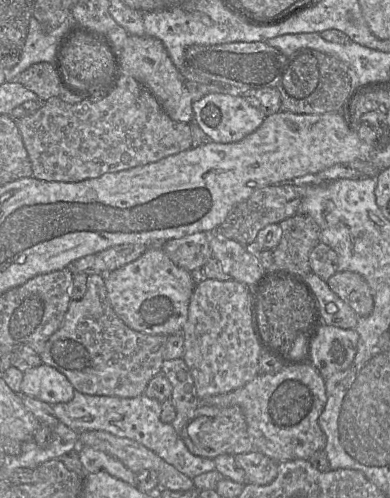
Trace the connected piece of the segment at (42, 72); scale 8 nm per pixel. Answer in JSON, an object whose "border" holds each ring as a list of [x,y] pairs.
{"border":[[[40,62],[32,65],[17,78],[18,82],[28,90],[37,94],[42,101],[59,97],[61,83],[56,67],[49,62]]]}

